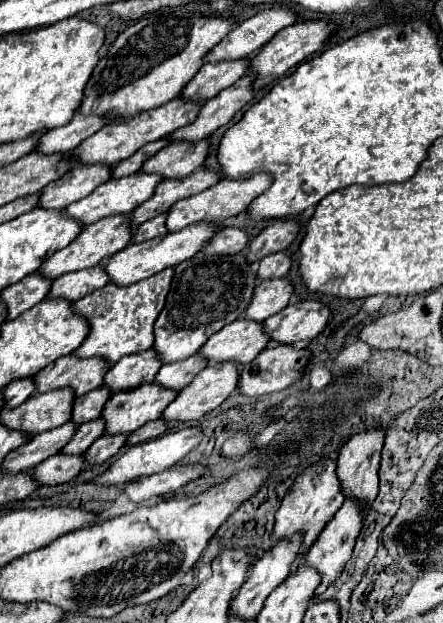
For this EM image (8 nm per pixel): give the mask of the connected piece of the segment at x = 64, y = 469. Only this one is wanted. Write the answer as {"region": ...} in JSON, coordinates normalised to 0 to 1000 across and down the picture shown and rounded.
{"region":[[[117,730],[108,740],[95,740],[72,753],[86,782],[126,782],[167,769],[185,756],[185,734],[181,730]]]}

